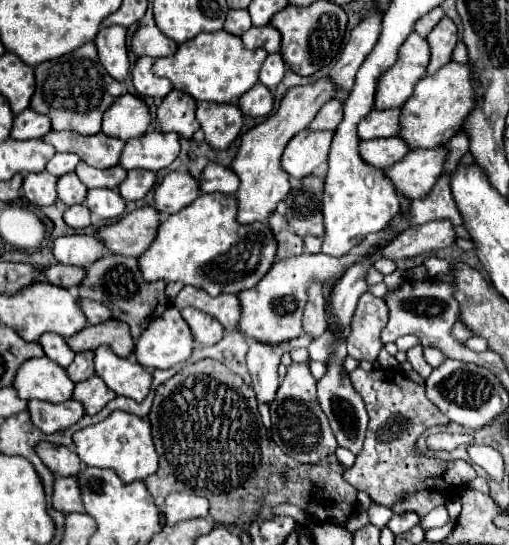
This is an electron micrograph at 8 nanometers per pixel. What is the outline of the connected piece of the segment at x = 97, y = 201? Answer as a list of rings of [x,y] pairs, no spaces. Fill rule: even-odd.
[[[88,190],[86,206],[90,212],[102,216],[102,218],[116,218],[124,214],[124,200],[116,190]]]

